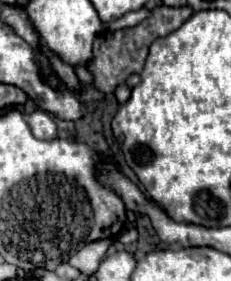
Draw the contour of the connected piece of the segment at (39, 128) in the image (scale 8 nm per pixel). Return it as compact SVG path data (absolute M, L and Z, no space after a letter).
M46 111L30 113L28 115L28 125L30 125L36 139L44 139L44 141L56 139L56 123Z

